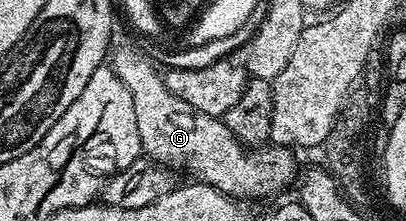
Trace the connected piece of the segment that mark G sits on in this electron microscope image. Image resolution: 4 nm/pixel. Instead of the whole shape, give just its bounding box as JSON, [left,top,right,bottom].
[112,47,300,201]

